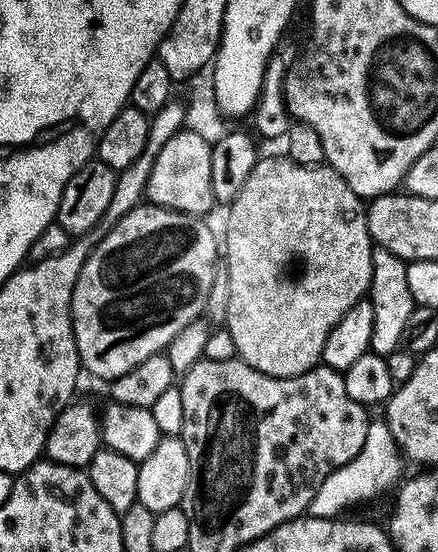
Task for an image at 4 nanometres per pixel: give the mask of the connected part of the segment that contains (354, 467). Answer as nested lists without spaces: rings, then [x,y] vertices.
[[[372,418],[369,433],[365,433],[365,445],[361,445],[361,453],[357,453],[349,465],[341,465],[341,469],[329,473],[329,477],[321,481],[321,489],[313,493],[309,514],[318,519],[334,519],[350,512],[347,510],[358,503],[367,503],[370,499],[385,494],[391,486],[394,488],[404,478],[403,463],[405,464],[404,456],[395,444],[387,422],[382,418]]]

